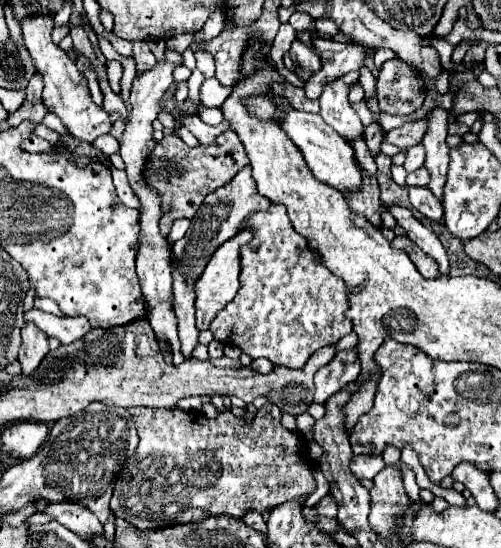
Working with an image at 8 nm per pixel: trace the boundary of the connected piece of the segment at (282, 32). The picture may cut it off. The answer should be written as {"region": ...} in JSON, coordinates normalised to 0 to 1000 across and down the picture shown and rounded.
{"region":[[[577,42],[561,44],[543,78],[537,102],[541,102],[543,119],[551,122],[559,137],[587,157],[607,162],[609,150],[601,148],[587,131],[577,130],[565,115],[565,102],[591,71],[591,62],[593,58]]]}

